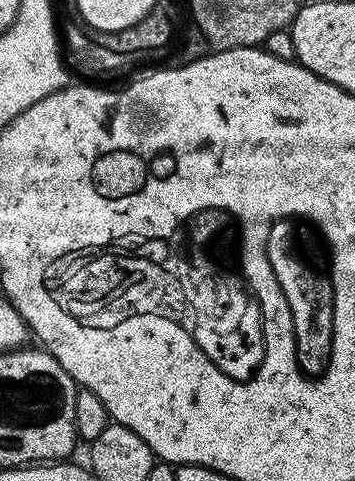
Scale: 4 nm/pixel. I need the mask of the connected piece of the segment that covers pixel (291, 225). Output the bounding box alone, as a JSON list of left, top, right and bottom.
[267,218,334,378]

